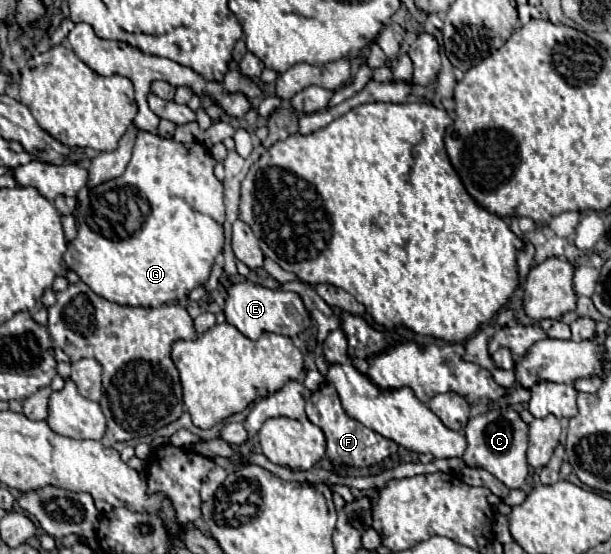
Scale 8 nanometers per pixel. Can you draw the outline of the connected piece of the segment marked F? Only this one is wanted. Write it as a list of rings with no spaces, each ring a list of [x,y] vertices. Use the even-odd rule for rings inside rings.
[[[330,382],[322,384],[310,396],[310,400],[306,404],[306,414],[308,414],[308,420],[324,432],[326,442],[328,442],[328,452],[326,454],[328,454],[330,462],[336,464],[336,466],[346,464],[346,466],[354,466],[354,468],[366,468],[366,466],[372,466],[376,462],[382,462],[384,458],[388,458],[398,448],[392,440],[376,434],[374,430],[362,426],[358,420],[346,416],[346,412],[340,406],[338,394],[336,394],[336,390]]]

